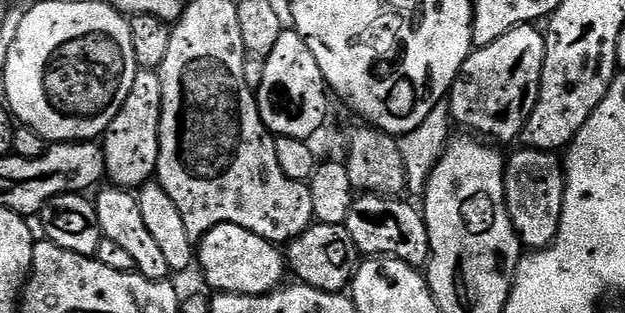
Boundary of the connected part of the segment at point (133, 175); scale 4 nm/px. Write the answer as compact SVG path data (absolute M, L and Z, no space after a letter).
M140 70L132 81L132 90L128 90L128 98L124 98L124 106L120 106L120 114L112 118L104 133L102 152L106 156L106 176L111 185L134 190L157 173L163 98L164 90L158 72Z

